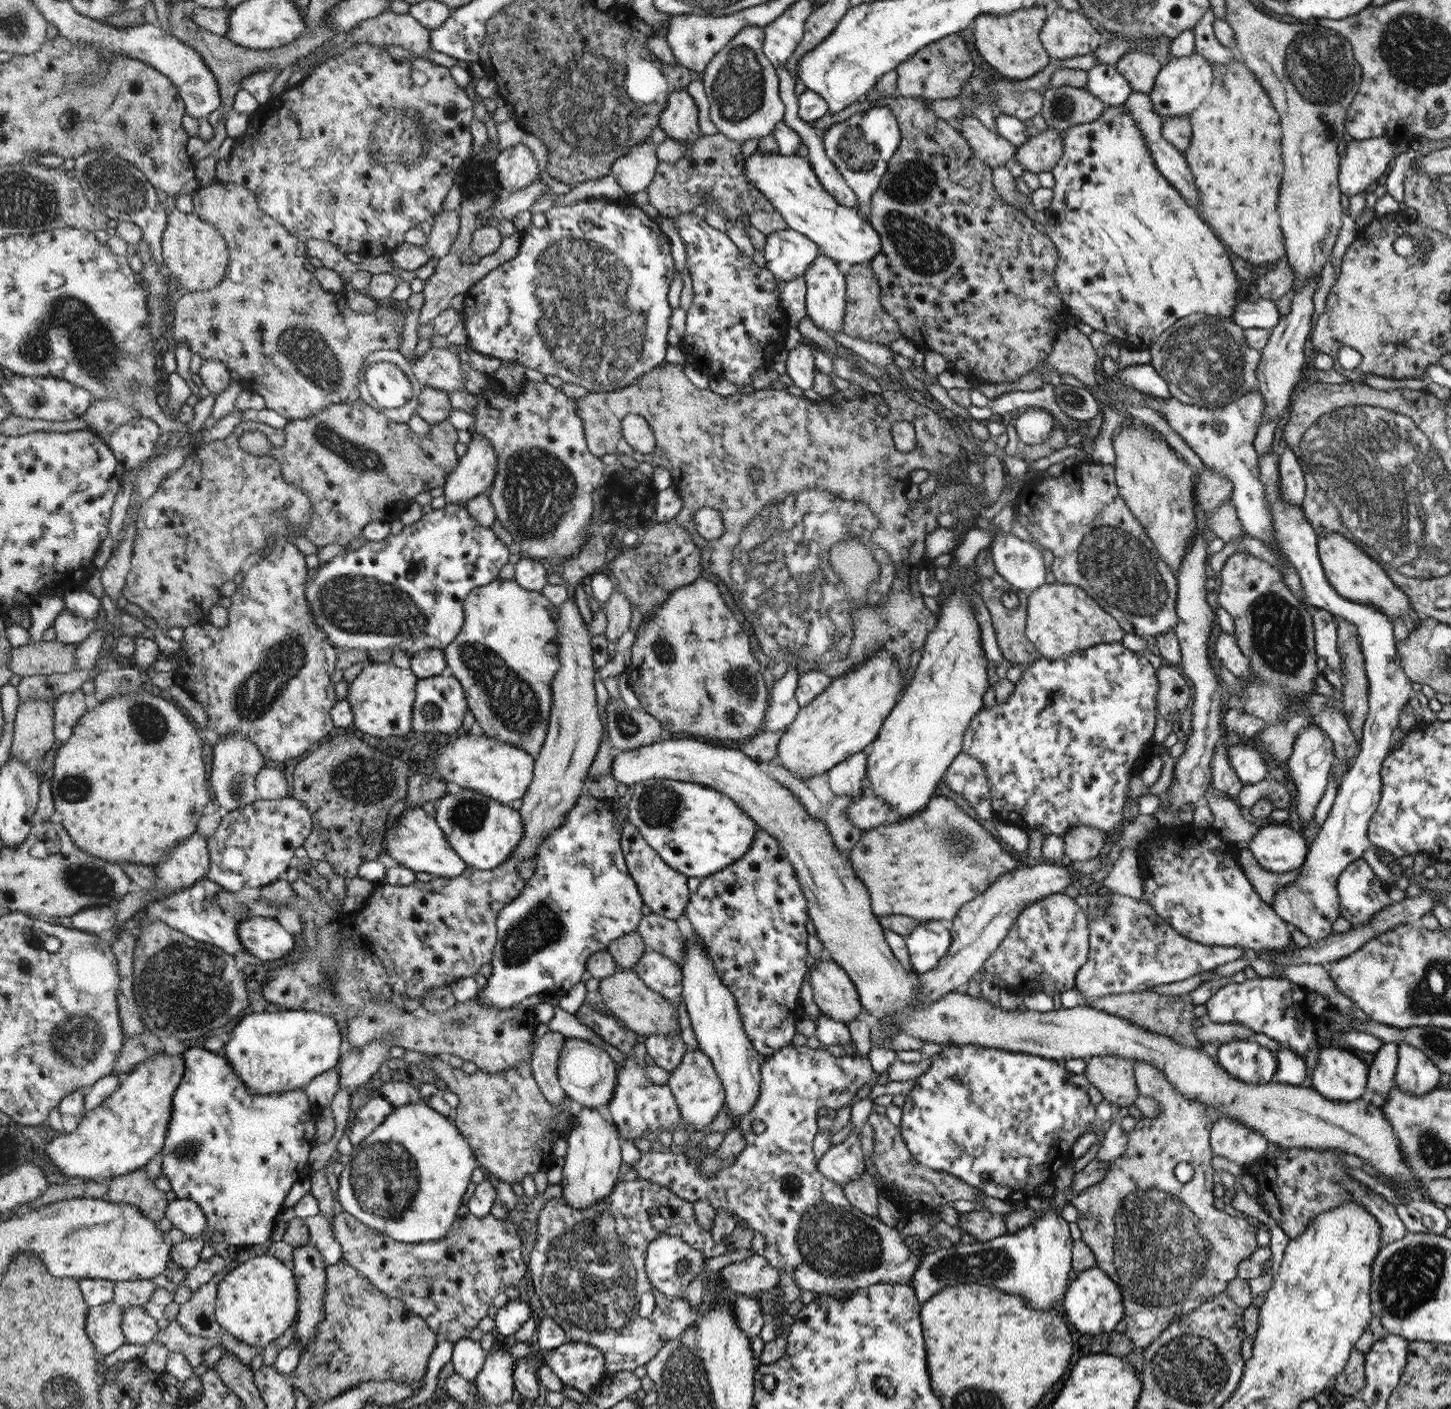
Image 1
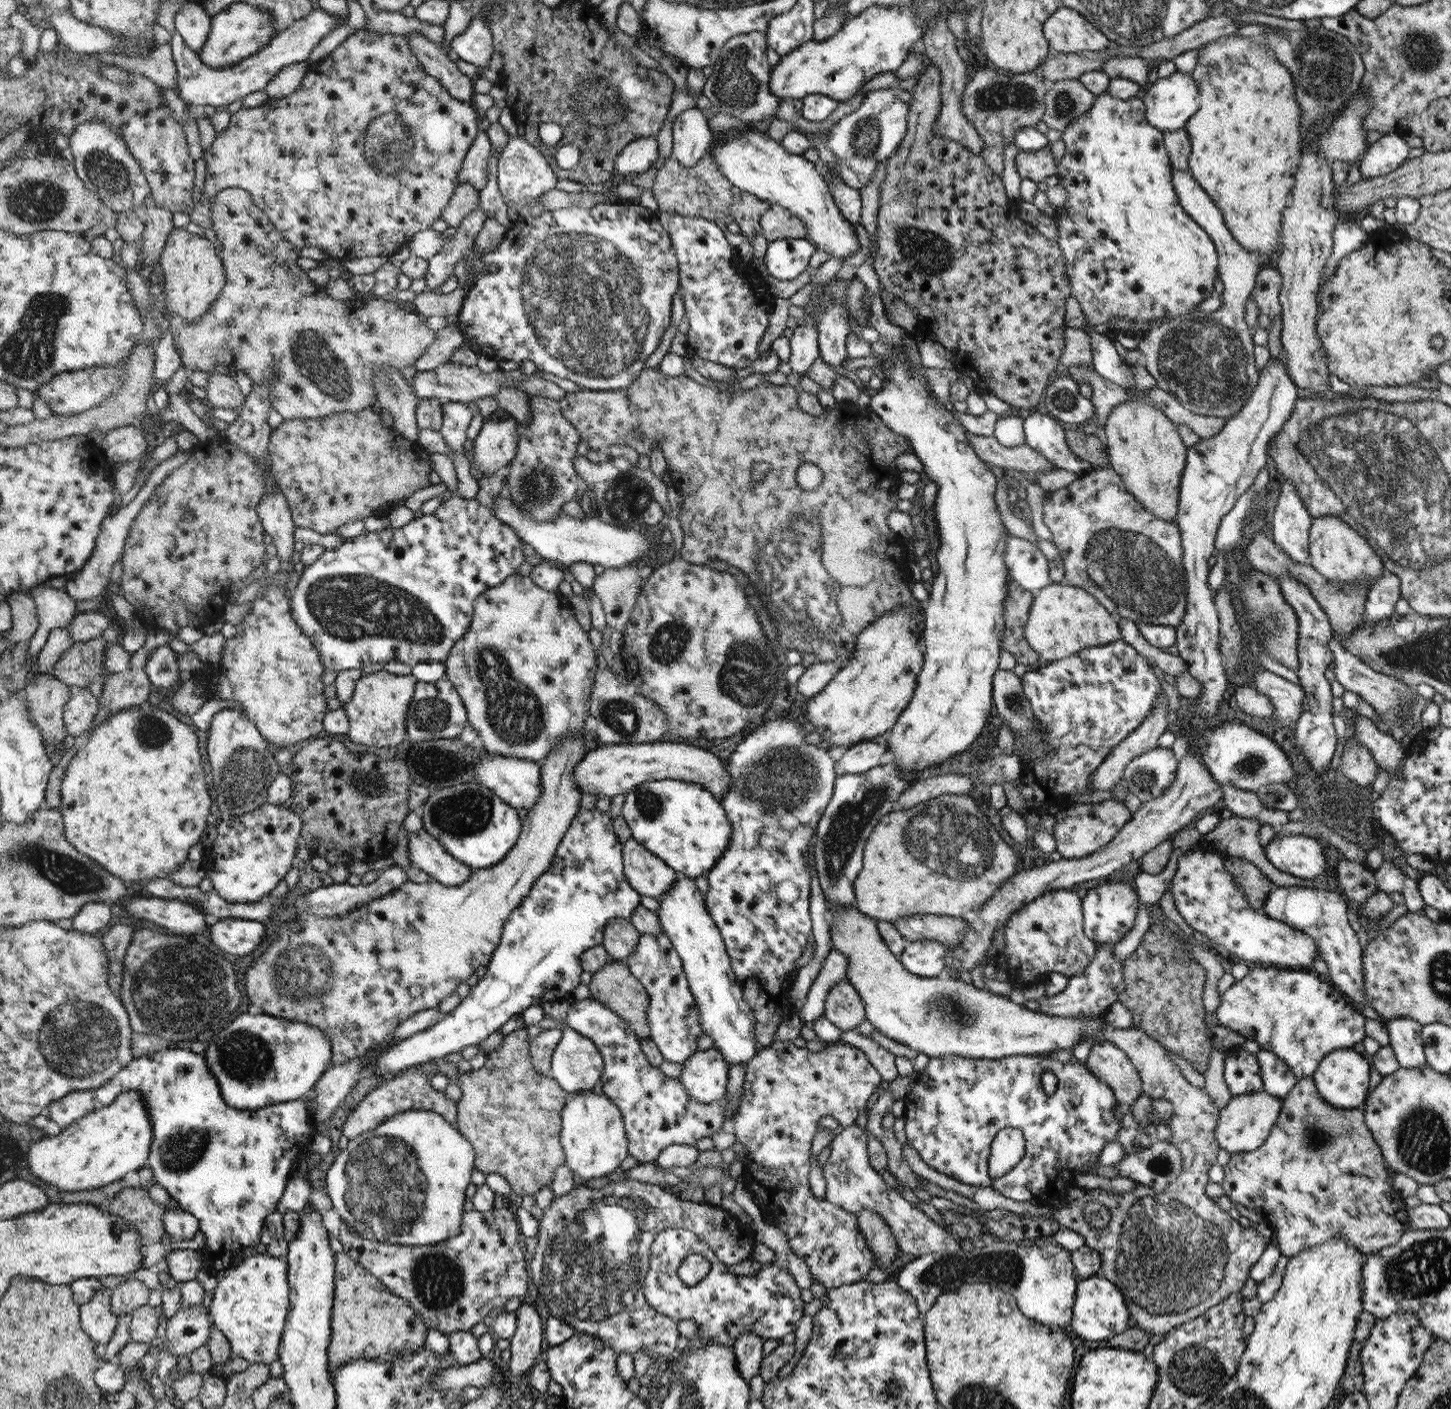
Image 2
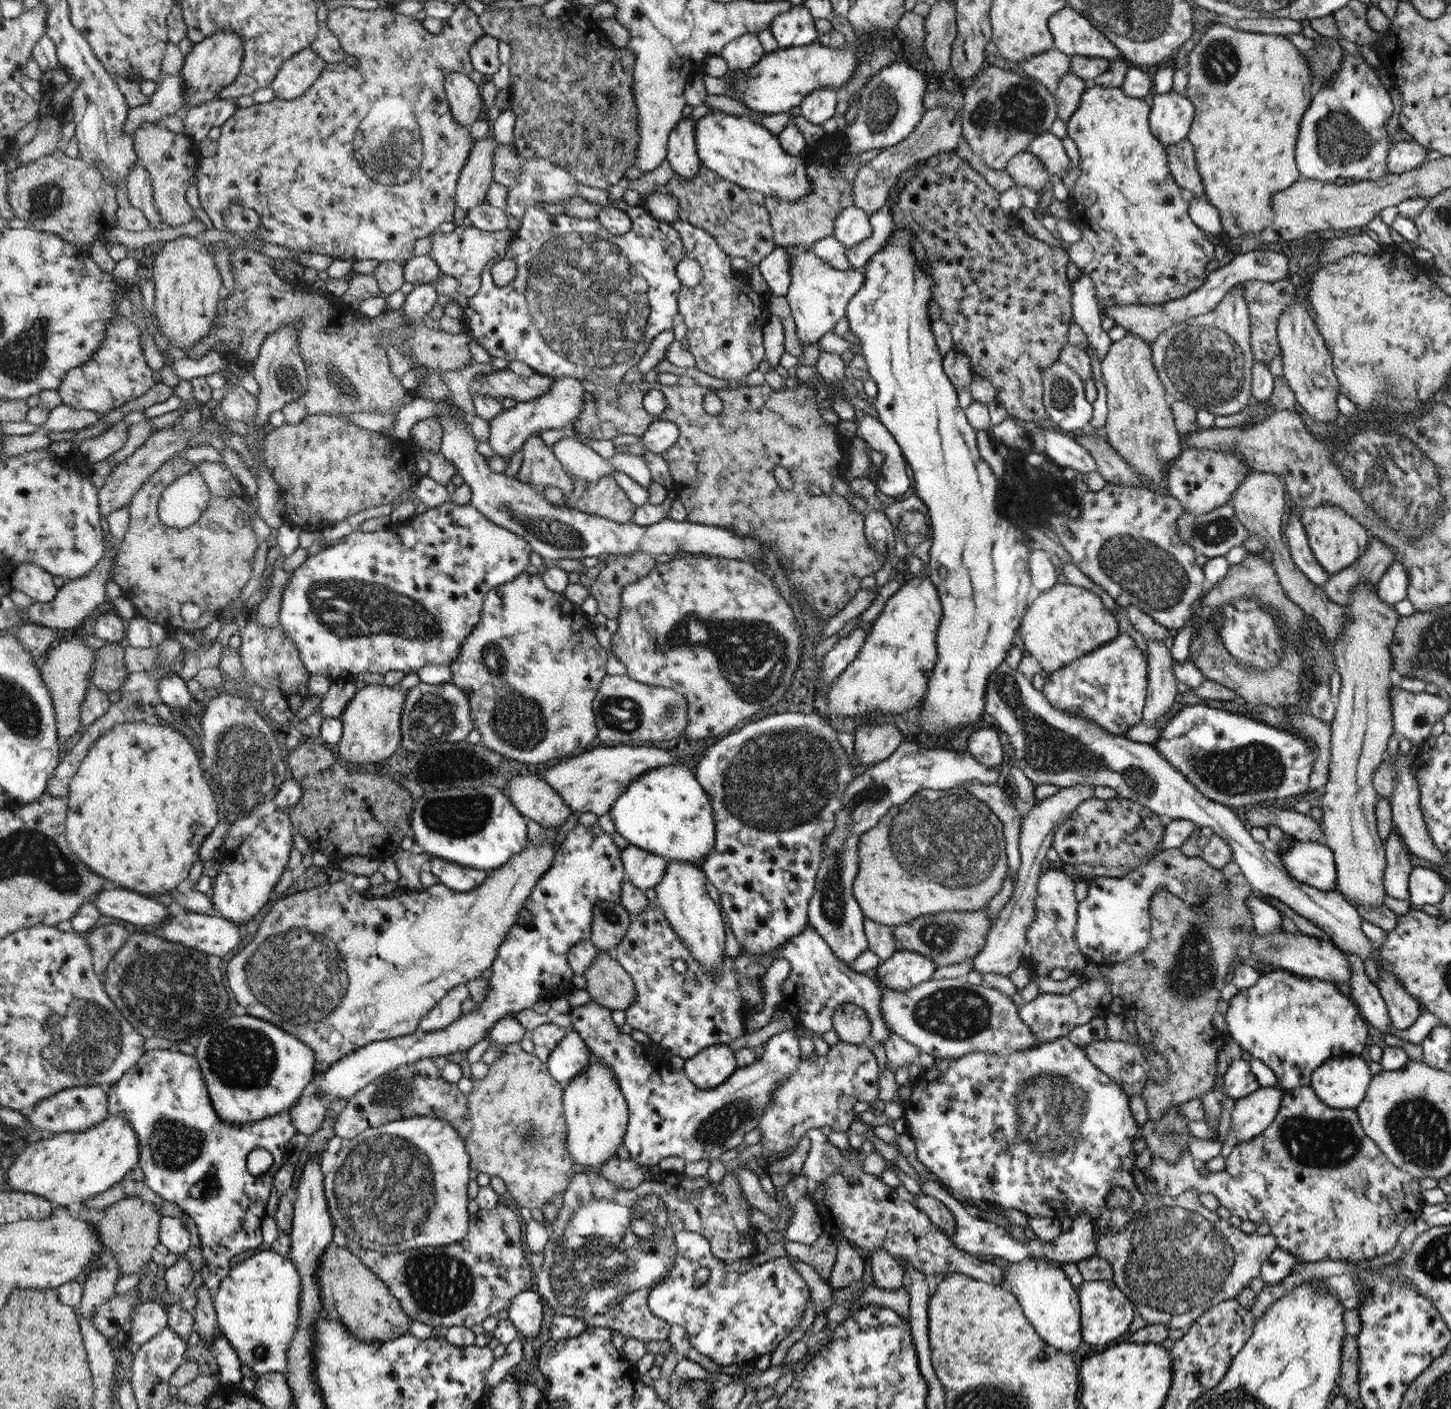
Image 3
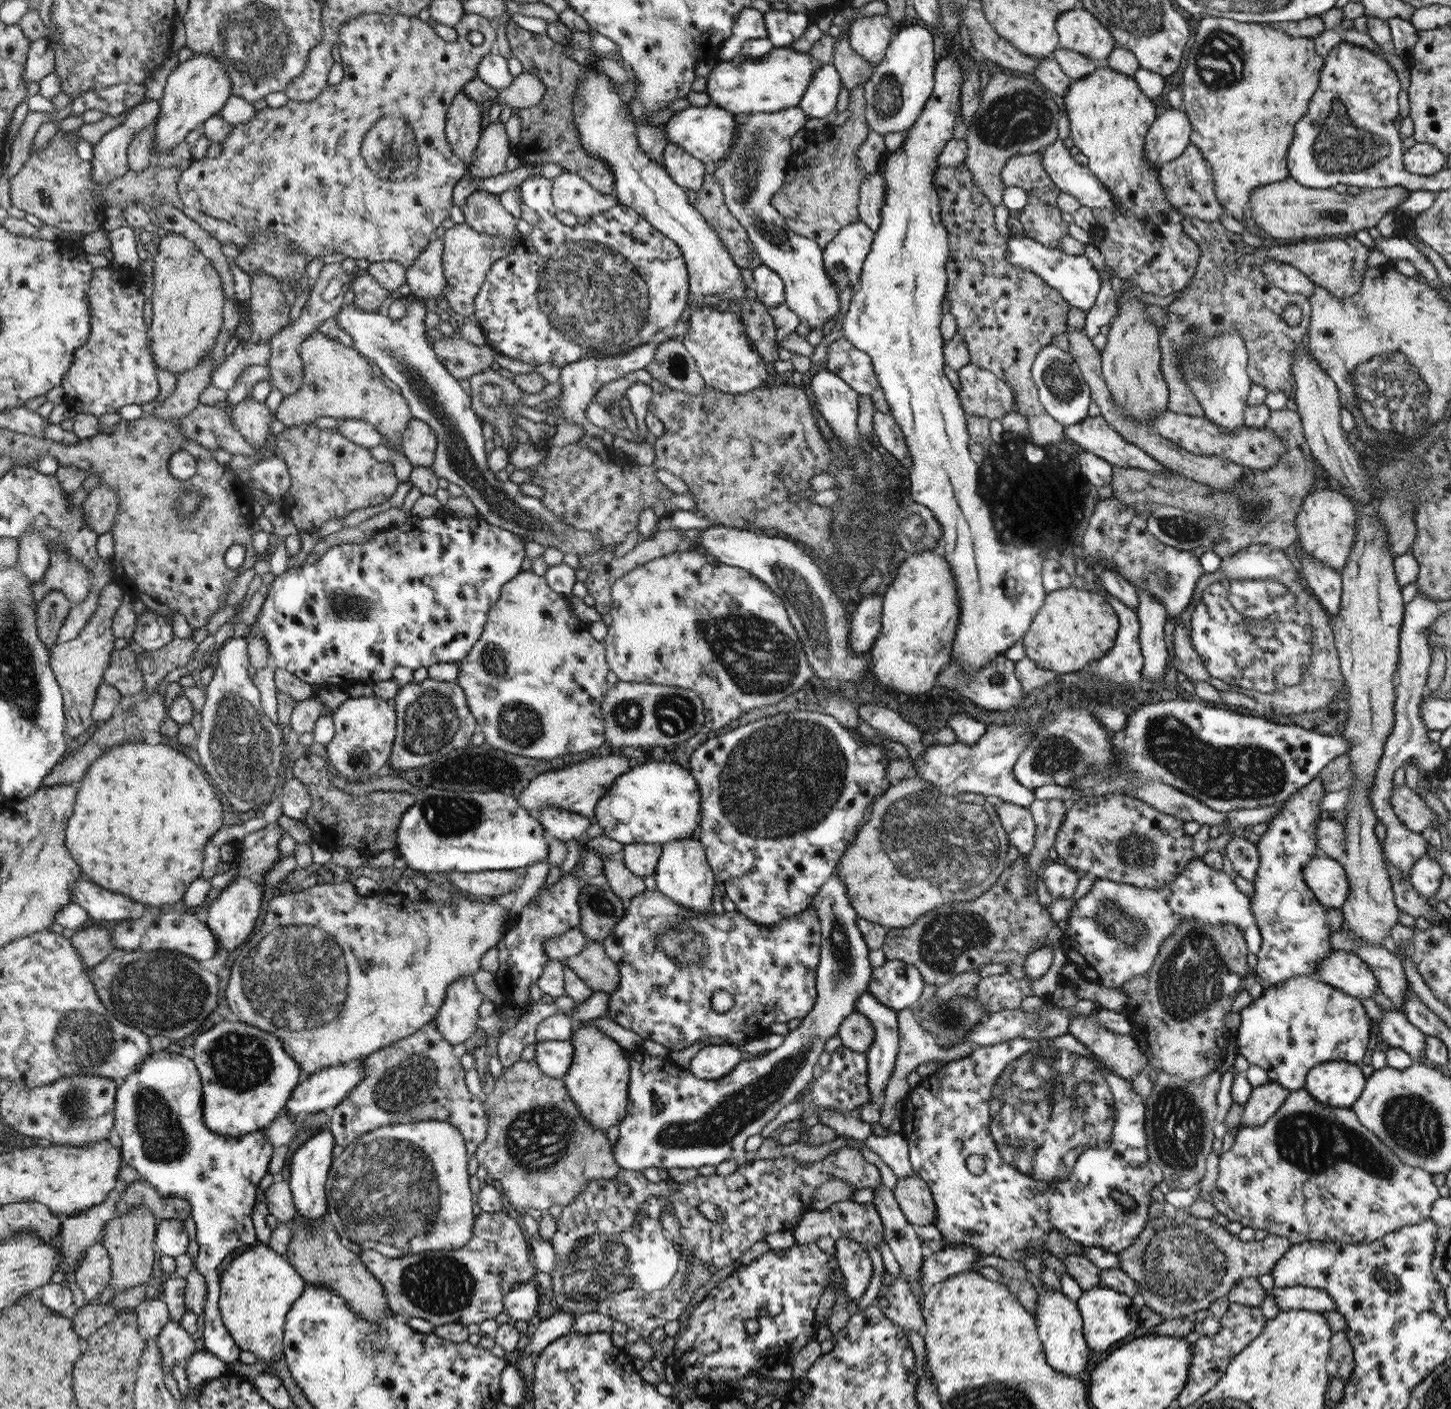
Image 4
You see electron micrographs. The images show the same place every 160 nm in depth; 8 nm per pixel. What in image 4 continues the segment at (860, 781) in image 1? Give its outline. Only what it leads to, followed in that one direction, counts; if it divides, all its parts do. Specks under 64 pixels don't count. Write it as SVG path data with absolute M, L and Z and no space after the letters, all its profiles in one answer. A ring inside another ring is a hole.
M864 704L859 709L859 718L878 734L886 736L887 741L891 738L902 743L908 750L910 760L916 761L926 752L927 746L921 742L922 731L905 721L900 712L896 713L886 706Z

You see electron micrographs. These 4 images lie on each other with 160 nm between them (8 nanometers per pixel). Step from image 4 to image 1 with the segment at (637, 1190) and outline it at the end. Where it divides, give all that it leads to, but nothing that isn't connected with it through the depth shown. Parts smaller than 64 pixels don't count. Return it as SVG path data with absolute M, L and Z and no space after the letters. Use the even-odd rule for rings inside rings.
M636 1179L630 1180L630 1182L617 1182L616 1187L612 1188L612 1191L612 1194L608 1195L608 1198L601 1200L596 1204L596 1206L592 1206L592 1208L586 1208L586 1210L570 1208L564 1200L560 1199L548 1201L544 1205L544 1208L540 1210L540 1216L538 1216L536 1223L536 1246L534 1246L534 1250L530 1252L530 1260L528 1259L528 1264L531 1264L530 1276L535 1288L535 1294L539 1296L542 1306L544 1307L544 1312L547 1314L546 1316L554 1320L556 1324L560 1325L560 1328L567 1336L567 1342L590 1343L599 1349L600 1353L605 1356L605 1367L607 1368L607 1372L605 1372L606 1375L621 1370L633 1371L635 1368L644 1367L647 1363L650 1363L657 1354L659 1354L661 1348L663 1348L669 1340L674 1340L678 1335L686 1330L688 1326L692 1326L700 1316L701 1310L693 1309L690 1306L690 1303L688 1303L686 1295L677 1296L677 1298L671 1300L671 1298L667 1298L667 1296L661 1294L661 1292L657 1292L653 1286L650 1286L650 1282L648 1282L648 1278L646 1278L646 1274L644 1274L644 1254L646 1254L646 1244L654 1243L661 1235L660 1232L653 1229L648 1211L658 1207L668 1207L668 1209L672 1211L672 1222L670 1222L665 1232L670 1234L670 1236L680 1236L686 1244L690 1244L690 1248L702 1252L706 1258L719 1257L729 1251L728 1248L726 1248L725 1242L714 1242L710 1231L704 1230L701 1227L701 1224L696 1220L696 1216L694 1216L694 1208L692 1208L693 1204L684 1201L682 1197L676 1195L671 1189L660 1184L655 1184L654 1181L651 1182L650 1180ZM636 1288L640 1288L640 1290L642 1290L642 1288L644 1288L644 1290L654 1290L652 1293L655 1296L656 1307L654 1308L652 1315L648 1316L648 1318L640 1318L640 1316L638 1316L638 1296L640 1296L640 1294L636 1294Z

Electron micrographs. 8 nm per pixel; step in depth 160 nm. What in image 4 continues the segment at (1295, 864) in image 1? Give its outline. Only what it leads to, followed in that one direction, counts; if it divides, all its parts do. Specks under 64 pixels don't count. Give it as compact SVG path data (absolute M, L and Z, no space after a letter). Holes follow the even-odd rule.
M1321 853L1304 867L1304 880L1316 898L1325 906L1342 908L1349 884L1341 862Z

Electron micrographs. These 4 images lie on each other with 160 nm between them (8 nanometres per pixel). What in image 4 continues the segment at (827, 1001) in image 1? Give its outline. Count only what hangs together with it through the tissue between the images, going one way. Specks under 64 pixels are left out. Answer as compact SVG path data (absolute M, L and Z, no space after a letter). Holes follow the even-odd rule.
M856 1010L843 1021L837 1035L846 1048L866 1053L873 1043L875 1028L867 1016Z

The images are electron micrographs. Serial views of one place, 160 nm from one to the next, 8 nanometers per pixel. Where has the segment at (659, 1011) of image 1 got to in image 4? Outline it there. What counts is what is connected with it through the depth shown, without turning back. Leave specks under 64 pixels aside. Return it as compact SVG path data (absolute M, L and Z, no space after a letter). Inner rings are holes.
M588 939L582 952L579 952L576 956L564 959L562 963L569 966L576 973L576 977L586 982L596 992L605 992L610 995L612 991L615 991L619 987L619 965L607 955L607 951L603 947L602 942Z

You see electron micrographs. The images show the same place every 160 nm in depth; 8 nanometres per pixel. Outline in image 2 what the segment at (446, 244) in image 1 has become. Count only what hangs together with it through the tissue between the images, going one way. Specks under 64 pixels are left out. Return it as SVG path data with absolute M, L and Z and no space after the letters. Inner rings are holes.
M460 183L451 196L449 206L444 210L440 220L448 224L448 228L458 227L464 217L479 206L479 196L480 191L477 188L468 183Z

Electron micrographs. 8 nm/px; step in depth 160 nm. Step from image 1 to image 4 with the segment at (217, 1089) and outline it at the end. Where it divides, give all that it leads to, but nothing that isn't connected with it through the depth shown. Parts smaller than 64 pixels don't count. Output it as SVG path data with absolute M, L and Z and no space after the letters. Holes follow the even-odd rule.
M168 1050L152 1051L141 1063L139 1070L128 1075L124 1084L116 1091L115 1129L123 1163L132 1166L162 1197L182 1198L190 1204L190 1214L197 1228L196 1240L200 1245L194 1268L204 1275L207 1282L204 1313L205 1349L229 1364L239 1360L241 1348L234 1342L220 1317L218 1294L221 1291L221 1276L216 1274L216 1270L238 1248L246 1250L256 1242L252 1226L252 1210L256 1206L258 1182L268 1172L274 1146L267 1141L263 1129L251 1132L243 1138L220 1136L208 1130L202 1120L202 1097L201 1076L194 1060L187 1058L185 1053L169 1053Z

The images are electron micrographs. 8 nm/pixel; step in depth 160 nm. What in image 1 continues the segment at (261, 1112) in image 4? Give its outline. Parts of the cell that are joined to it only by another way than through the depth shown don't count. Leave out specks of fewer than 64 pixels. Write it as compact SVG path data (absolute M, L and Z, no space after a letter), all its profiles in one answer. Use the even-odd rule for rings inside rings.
M279 1010L247 1014L227 1035L223 1057L253 1094L303 1088L339 1064L345 1050L339 1024L315 1010Z

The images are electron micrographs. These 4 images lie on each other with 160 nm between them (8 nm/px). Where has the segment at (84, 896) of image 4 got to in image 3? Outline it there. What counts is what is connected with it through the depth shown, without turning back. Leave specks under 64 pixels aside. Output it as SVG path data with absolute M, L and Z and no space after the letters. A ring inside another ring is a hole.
M124 888L102 889L91 902L96 905L102 916L125 920L137 927L162 924L174 909L157 902L153 896L141 895Z

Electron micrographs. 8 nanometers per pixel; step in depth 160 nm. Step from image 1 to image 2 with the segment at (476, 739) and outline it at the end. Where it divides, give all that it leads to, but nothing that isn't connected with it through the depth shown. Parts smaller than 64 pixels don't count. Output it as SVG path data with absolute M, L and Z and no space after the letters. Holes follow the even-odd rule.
M490 752L479 754L480 764L474 766L476 768L476 780L486 788L492 789L503 801L509 805L518 808L526 808L530 810L541 798L543 794L543 784L540 779L540 763L527 759L518 759L514 757L504 757L502 755L494 755Z

